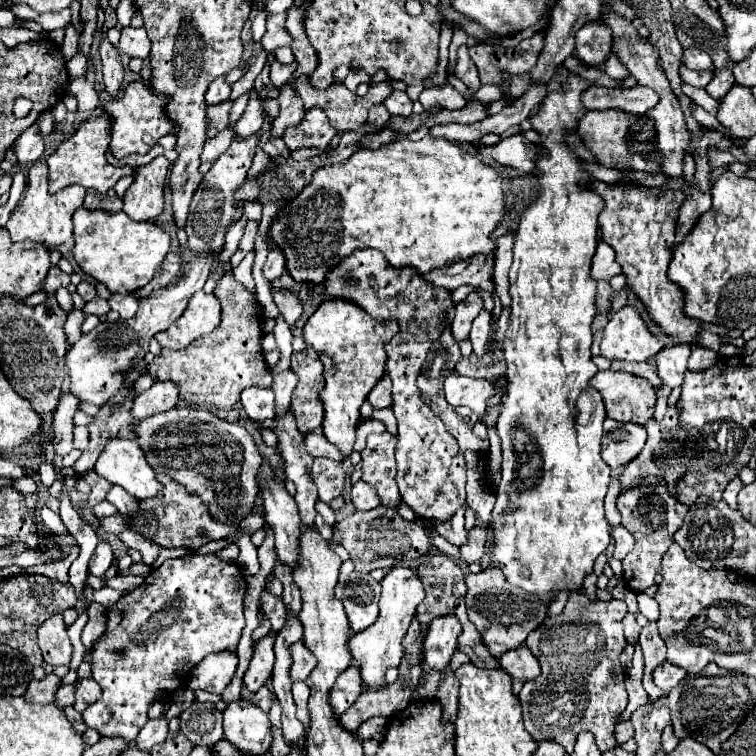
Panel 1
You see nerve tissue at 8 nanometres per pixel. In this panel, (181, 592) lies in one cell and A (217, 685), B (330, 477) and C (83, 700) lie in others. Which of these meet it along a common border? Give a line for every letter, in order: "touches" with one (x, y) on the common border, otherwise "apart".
A: touches (205, 658)
B: apart
C: touches (99, 698)

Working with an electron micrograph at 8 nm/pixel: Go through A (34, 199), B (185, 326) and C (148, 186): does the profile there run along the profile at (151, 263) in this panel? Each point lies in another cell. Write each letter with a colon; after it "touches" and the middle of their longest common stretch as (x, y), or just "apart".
A: touches (72, 228)
B: apart
C: touches (136, 220)

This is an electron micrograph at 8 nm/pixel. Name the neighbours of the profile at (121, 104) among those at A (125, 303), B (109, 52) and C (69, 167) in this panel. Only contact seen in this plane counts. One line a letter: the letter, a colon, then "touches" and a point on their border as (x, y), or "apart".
A: apart
B: touches (120, 92)
C: touches (110, 129)

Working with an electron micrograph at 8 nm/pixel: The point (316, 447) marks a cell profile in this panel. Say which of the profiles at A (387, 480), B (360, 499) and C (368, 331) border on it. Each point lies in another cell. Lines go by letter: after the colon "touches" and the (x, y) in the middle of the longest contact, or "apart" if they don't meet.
A: apart
B: apart
C: touches (333, 445)

